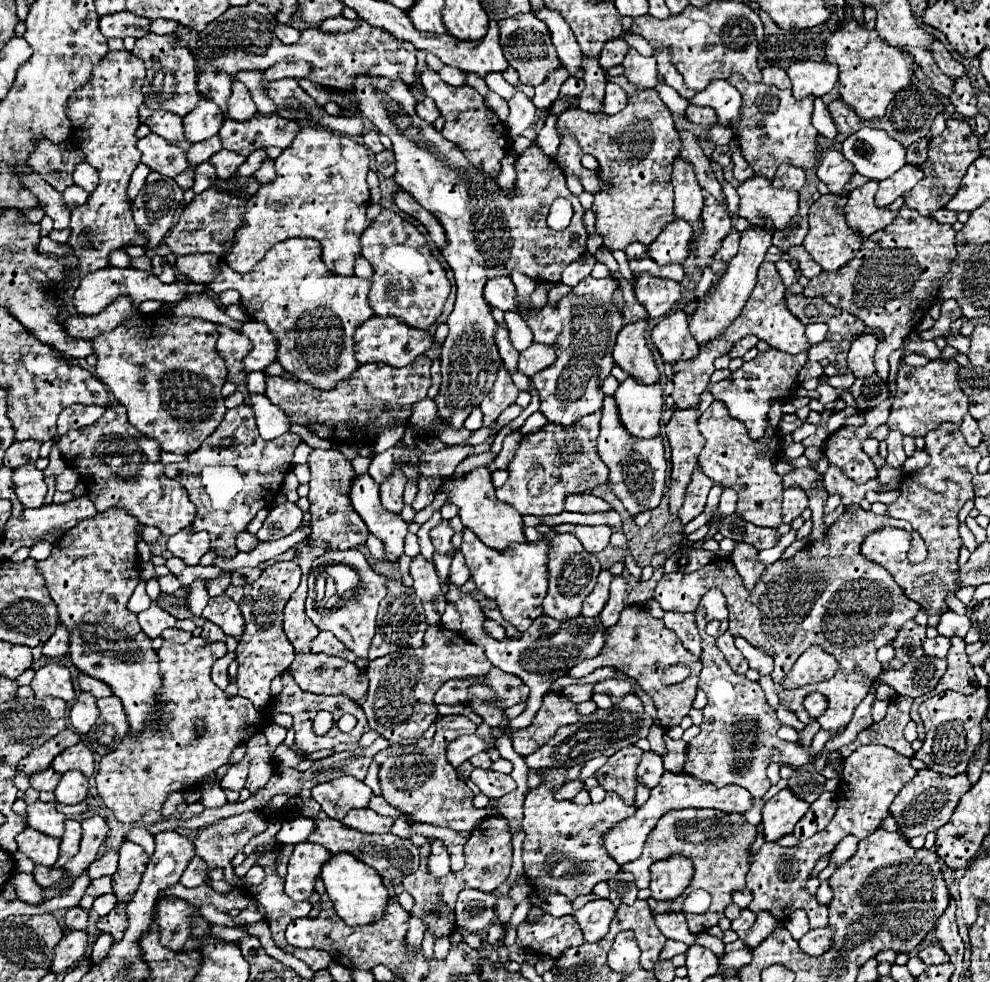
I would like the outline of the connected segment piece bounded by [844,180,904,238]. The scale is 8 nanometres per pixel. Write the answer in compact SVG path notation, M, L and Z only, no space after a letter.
M870 180L864 186L852 190L848 194L848 204L844 206L846 210L846 220L852 230L858 230L862 236L870 236L882 228L886 228L898 214L900 206L904 204L902 198L894 200L886 208L878 208L874 204L874 194L878 190L878 182Z

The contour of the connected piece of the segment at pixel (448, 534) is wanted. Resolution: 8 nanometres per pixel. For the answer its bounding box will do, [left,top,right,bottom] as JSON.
[430,520,456,554]

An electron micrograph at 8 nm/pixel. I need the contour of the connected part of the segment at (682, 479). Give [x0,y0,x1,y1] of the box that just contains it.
[664,408,704,514]

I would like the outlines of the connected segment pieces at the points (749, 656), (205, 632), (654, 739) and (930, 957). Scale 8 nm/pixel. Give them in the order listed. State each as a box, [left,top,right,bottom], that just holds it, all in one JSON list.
[[734,636,772,676],[200,622,226,642],[648,724,666,756],[918,944,948,966]]

